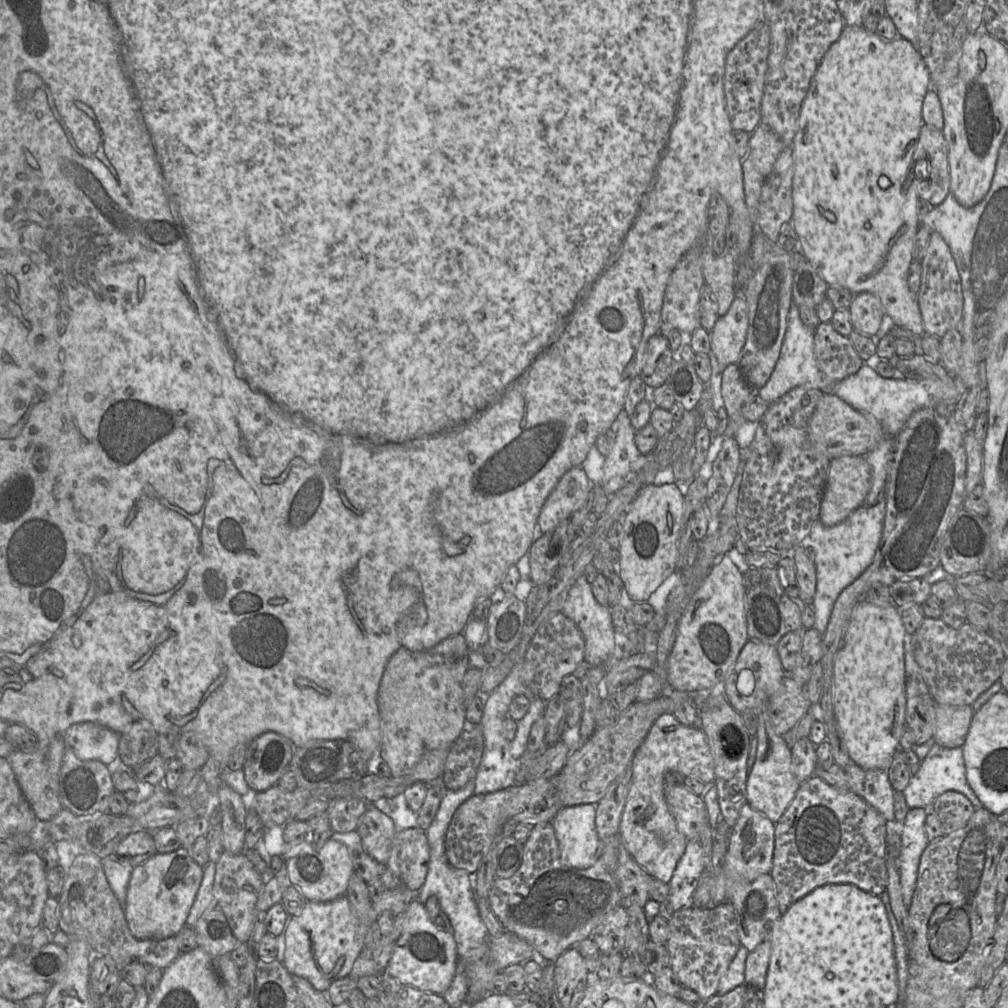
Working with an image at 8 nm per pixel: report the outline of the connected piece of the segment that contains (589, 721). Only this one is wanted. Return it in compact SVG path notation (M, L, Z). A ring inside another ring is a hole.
M588 676L581 679L583 714L580 723L582 746L571 752L563 769L556 775L563 807L597 803L604 797L609 785L631 763L635 752L642 744L655 721L664 713L673 713L674 700L669 695L645 702L636 701L626 709L612 725L597 729L595 715L602 701L599 690Z

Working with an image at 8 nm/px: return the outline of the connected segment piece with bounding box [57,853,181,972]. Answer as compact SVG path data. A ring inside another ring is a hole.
M81 853L74 858L65 874L64 885L57 900L59 929L68 937L80 938L93 950L110 956L119 972L133 960L164 970L181 955L177 936L165 939L137 939L131 934L124 906L110 888L101 859L92 853Z

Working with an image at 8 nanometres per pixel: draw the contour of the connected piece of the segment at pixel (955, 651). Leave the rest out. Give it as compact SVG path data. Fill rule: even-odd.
M925 617L918 629L908 636L908 644L913 649L915 660L920 667L924 681L937 704L971 706L983 692L1000 679L1005 660L1002 643L994 639L989 632L978 630L969 623L954 629L948 626L941 618Z

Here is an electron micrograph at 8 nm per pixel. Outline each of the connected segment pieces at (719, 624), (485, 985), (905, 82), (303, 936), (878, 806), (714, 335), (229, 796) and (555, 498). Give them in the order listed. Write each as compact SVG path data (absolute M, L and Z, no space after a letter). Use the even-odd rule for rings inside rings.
M726 555L709 570L700 587L691 597L677 626L676 639L667 660L667 683L676 691L698 691L719 689L731 674L736 660L748 641L745 614L745 586L743 574Z
M471 779L459 790L447 790L441 800L439 809L429 828L425 831L429 847L430 859L426 880L420 889L417 899L424 905L432 895L440 902L441 910L448 916L457 944L460 964L464 965L469 982L467 1002L475 1002L492 992L492 979L503 969L514 964L523 964L529 960L539 962L538 952L526 941L515 934L506 932L500 937L489 937L487 927L482 921L475 901L473 881L465 870L451 866L445 854L445 839L450 822L457 809L474 795L475 779Z
M845 26L840 38L826 52L813 76L802 105L798 130L792 143L795 161L792 224L798 237L799 249L828 286L847 288L854 295L861 292L870 292L876 295L881 301L884 313L889 315L897 326L918 336L925 333L923 319L917 295L911 291L908 285L908 271L913 261L914 240L921 221L917 211L917 201L920 198L915 192L911 178L911 158L923 124L922 103L930 87L930 71L919 50L908 40L897 37L893 41L885 42L876 33L866 31L863 26Z
M346 895L328 902L308 901L300 914L291 917L282 963L292 976L305 978L316 990L326 993L334 981L350 976L355 960L364 949L367 931L368 925L354 914Z
M855 763L843 769L848 777L850 790L876 809L886 821L895 821L894 790L887 770L864 770Z
M736 296L726 315L719 317L711 331L712 375L705 388L711 389L712 408L725 406L722 397L722 373L729 364L737 364L745 345L749 326L748 307L744 297Z
M221 781L218 798L222 812L221 829L224 851L244 854L247 809L242 796Z
M573 467L568 470L541 507L537 519L541 532L547 533L561 521L569 519L590 491L590 482L582 467Z

